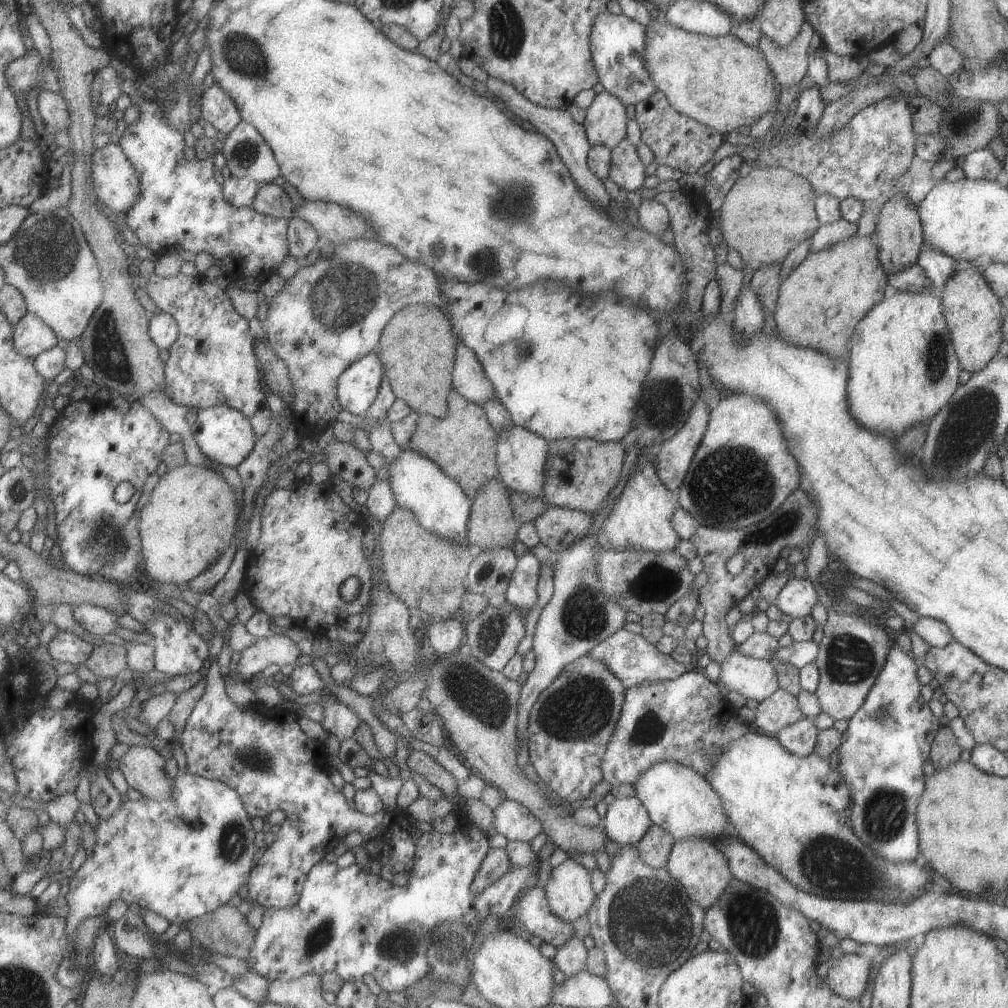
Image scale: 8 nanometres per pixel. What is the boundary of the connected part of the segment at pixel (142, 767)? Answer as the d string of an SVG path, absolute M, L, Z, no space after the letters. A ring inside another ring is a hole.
M131 746L119 759L119 770L127 784L142 796L169 799L176 784L165 774L165 762L153 748Z

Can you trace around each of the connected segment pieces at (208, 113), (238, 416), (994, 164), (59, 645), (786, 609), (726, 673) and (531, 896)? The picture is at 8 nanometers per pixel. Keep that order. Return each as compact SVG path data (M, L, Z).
M217 82L202 96L202 116L204 122L227 136L244 122L236 101Z
M215 405L197 412L197 420L191 429L205 457L221 465L237 468L253 453L259 438L252 422L242 411L228 405Z
M988 147L968 153L960 164L967 179L995 181L1002 169L1002 164Z
M58 631L49 642L48 647L55 663L68 662L76 667L84 664L94 650L91 643L68 631Z
M792 577L779 590L772 603L782 613L790 617L810 615L812 607L819 601L813 584L804 577L796 580Z
M735 648L718 666L718 682L745 699L750 698L759 703L778 688L775 670L769 661L744 656Z
M532 887L525 891L509 912L525 926L531 936L539 937L555 948L576 936L571 923L552 912L544 888Z

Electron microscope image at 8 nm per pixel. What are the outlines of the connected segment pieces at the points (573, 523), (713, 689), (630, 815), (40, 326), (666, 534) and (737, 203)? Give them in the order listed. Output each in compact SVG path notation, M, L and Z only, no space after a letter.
M551 507L534 524L543 545L561 554L584 540L592 530L593 514L566 507Z
M695 667L688 668L687 672L671 681L645 682L630 687L624 693L620 717L601 762L603 780L613 787L624 783L633 785L652 763L661 760L671 760L705 776L714 764L717 747L753 729L752 725L737 722L736 713L737 710L727 703L726 698L719 695L716 684L709 681L702 670Z
M636 797L615 798L607 805L601 823L603 833L617 845L636 845L652 823L648 812Z
M29 312L21 323L14 326L16 350L24 356L37 358L59 345L60 339L53 328L38 315Z
M641 457L636 462L636 467L629 474L621 494L614 499L609 515L602 521L599 531L596 532L596 542L605 549L627 549L632 547L650 552L673 551L680 540L670 524L676 506L675 494L667 491L659 481L652 462L650 463L647 457Z
M753 168L747 175L738 176L718 209L723 242L741 255L749 270L770 263L781 264L795 245L811 238L820 226L814 212L815 195L805 178L789 170Z

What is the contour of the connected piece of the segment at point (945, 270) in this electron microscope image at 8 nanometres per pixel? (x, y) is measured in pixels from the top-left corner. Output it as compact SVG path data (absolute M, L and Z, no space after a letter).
M925 242L921 244L920 248L916 264L923 270L925 277L937 292L941 292L948 277L956 269L957 262L944 253L929 248Z

